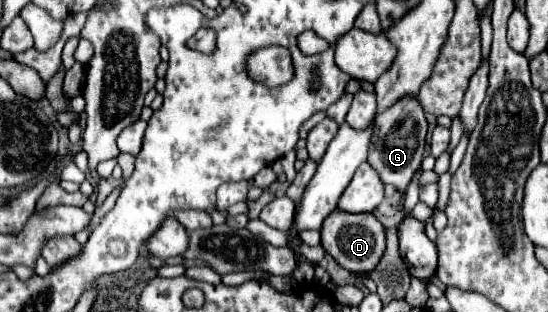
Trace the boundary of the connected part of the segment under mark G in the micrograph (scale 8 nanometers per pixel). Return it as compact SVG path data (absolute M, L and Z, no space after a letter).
M405 97L375 119L375 133L371 139L369 165L379 173L383 183L391 183L399 193L405 193L413 173L421 167L425 149L427 121L419 101Z

